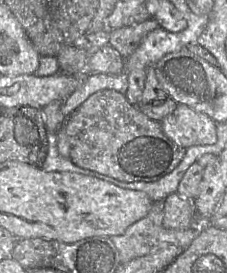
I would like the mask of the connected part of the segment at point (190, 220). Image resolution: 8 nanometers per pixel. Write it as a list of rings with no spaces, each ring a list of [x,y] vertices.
[[[172,193],[164,199],[163,227],[167,229],[188,229],[195,227],[196,210],[193,200]]]

